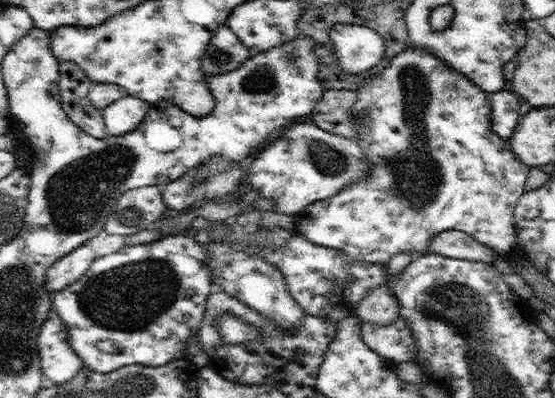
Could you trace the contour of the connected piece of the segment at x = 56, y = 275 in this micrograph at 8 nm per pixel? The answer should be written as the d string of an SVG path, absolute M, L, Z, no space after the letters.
M88 244L75 248L69 254L61 257L46 271L45 285L49 294L63 290L74 284L95 260L95 251Z

